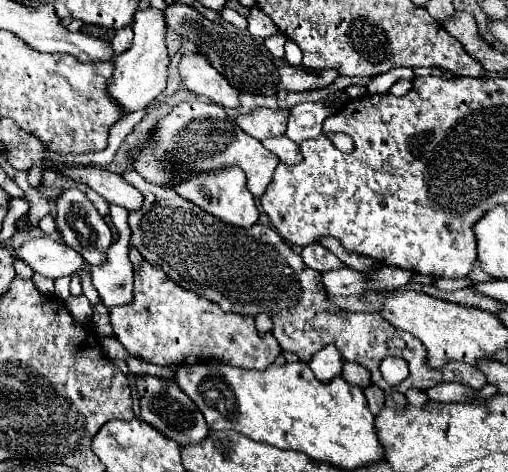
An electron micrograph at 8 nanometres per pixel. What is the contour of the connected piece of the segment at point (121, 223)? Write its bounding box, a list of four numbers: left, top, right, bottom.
[90,205,134,309]

